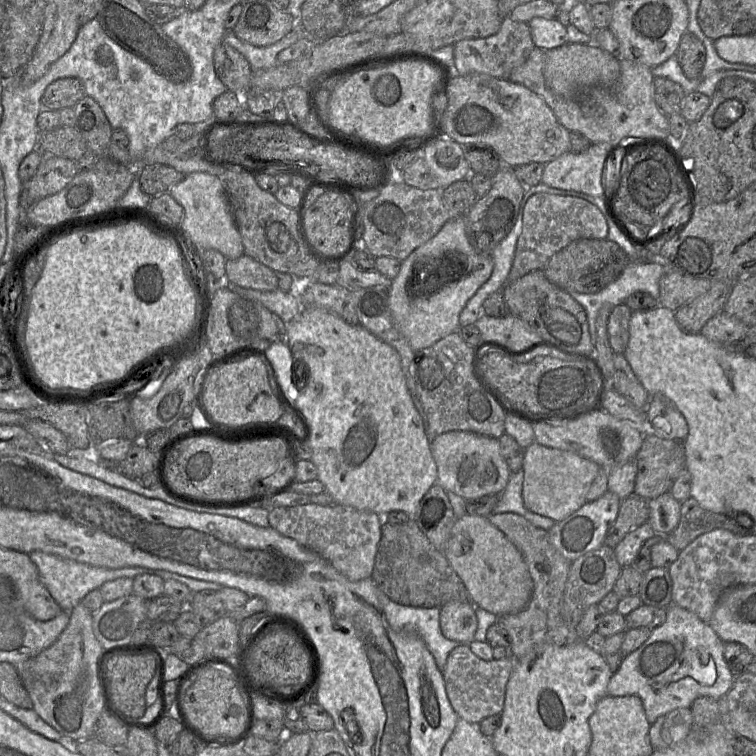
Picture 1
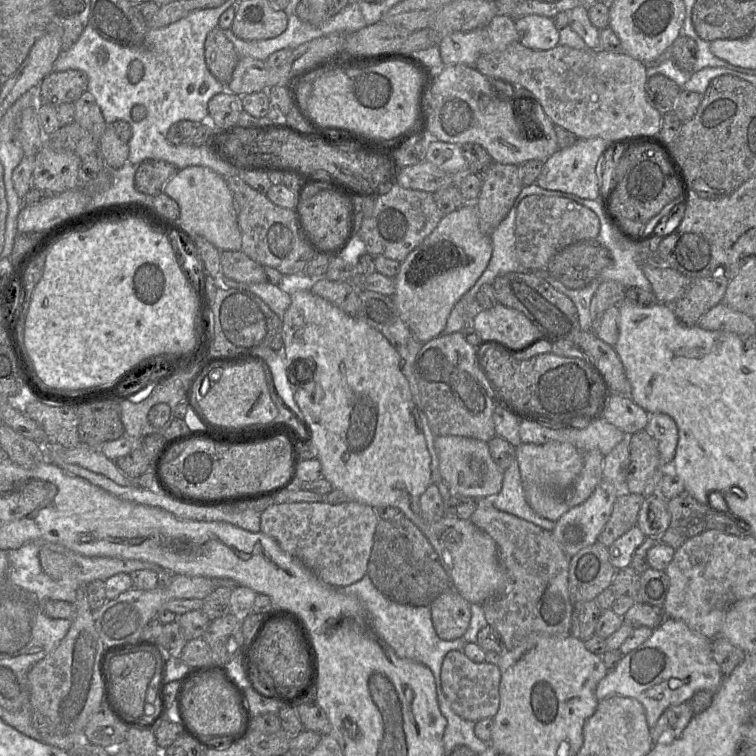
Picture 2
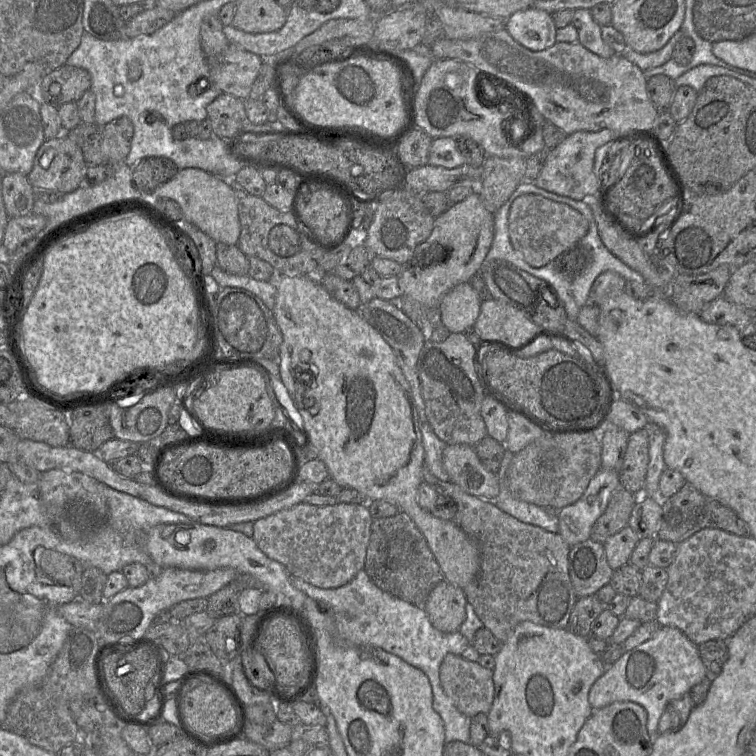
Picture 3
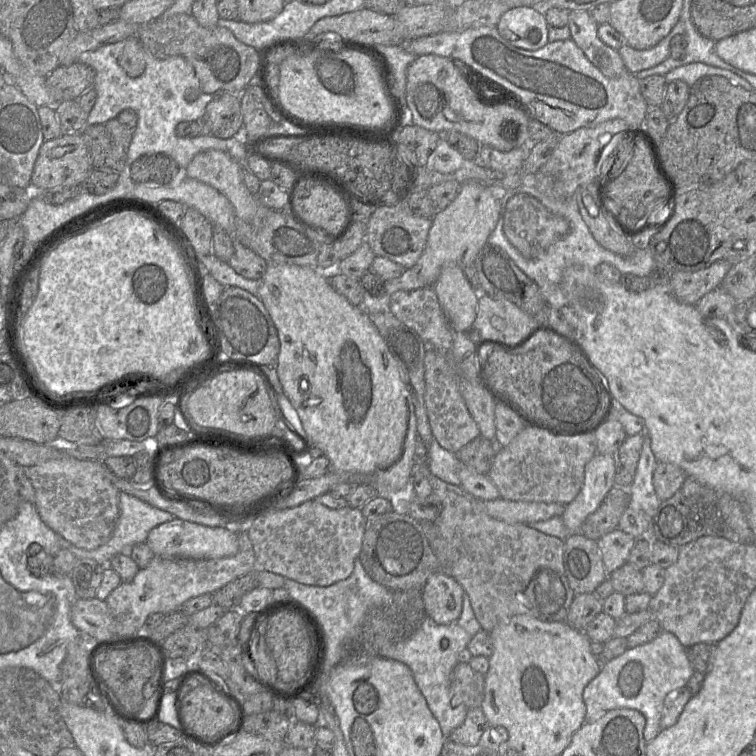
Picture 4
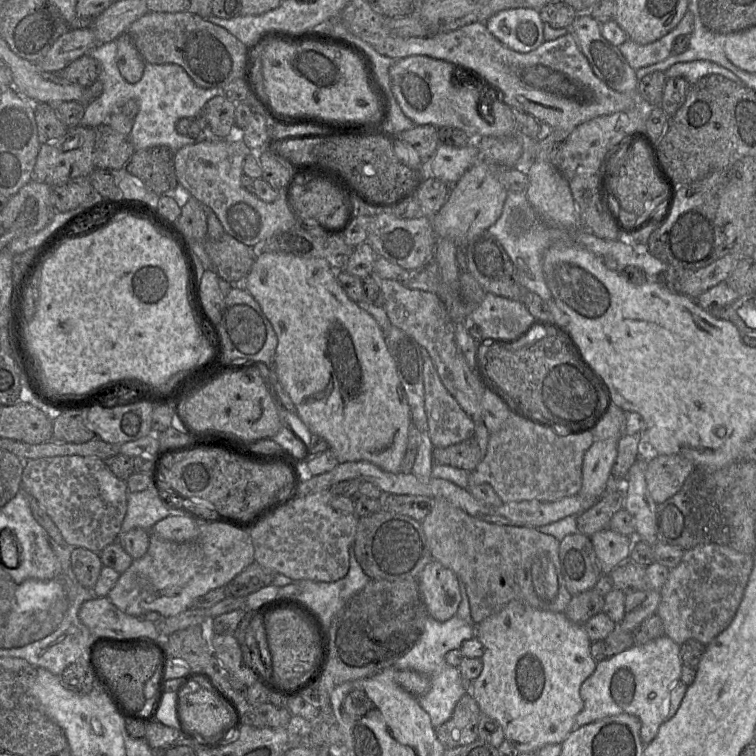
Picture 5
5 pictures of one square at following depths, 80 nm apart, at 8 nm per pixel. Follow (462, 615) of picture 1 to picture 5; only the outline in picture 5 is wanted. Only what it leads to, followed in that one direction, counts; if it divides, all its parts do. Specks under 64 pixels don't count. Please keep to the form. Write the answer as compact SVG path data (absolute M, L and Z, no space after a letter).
M432 560L424 567L417 581L430 617L444 622L456 614L461 595L454 572Z

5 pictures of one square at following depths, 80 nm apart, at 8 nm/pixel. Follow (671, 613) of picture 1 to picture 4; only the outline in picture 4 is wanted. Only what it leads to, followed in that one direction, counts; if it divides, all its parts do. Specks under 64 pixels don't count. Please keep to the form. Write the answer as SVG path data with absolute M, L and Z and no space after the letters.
M662 631L651 642L628 648L617 658L601 664L599 674L583 690L586 721L593 721L614 709L637 710L646 720L643 736L647 743L661 731L660 720L666 700L670 699L674 691L686 686L695 672L687 657L687 648L674 634L667 631Z

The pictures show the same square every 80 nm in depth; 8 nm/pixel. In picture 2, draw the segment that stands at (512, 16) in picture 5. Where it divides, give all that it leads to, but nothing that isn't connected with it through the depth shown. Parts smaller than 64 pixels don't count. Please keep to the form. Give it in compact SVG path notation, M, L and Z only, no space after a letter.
M527 15L515 20L520 43L534 50L550 50L559 43L559 30L553 19L540 15Z

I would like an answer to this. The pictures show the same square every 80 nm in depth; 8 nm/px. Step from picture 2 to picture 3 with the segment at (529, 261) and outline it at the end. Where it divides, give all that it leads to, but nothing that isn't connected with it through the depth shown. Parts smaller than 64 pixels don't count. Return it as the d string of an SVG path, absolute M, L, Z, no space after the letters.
M526 193L520 196L513 194L507 200L509 236L515 250L520 252L524 260L534 268L540 268L553 262L563 253L578 246L579 241L587 234L589 223L576 209L567 204L556 202L540 195Z

